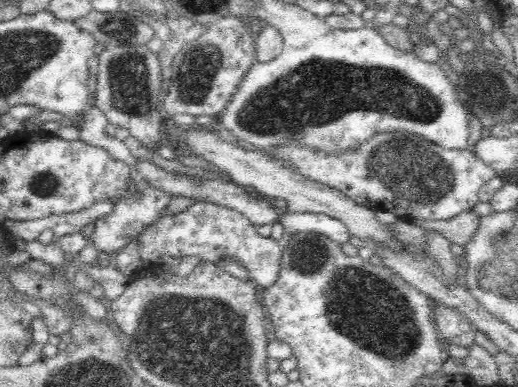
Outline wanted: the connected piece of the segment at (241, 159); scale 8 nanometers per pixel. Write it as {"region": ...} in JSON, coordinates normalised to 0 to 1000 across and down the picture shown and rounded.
{"region":[[[355,326],[353,341],[351,362],[344,372],[344,390],[403,416],[425,444],[438,447],[434,460],[446,470],[463,483],[486,481],[494,486],[496,504],[514,514],[548,514],[554,522],[554,548],[624,553],[660,571],[678,610],[703,620],[710,636],[716,633],[722,643],[774,654],[774,659],[797,664],[797,669],[826,664],[822,649],[807,649],[792,633],[772,633],[764,618],[757,618],[749,581],[737,581],[737,574],[730,574],[724,545],[714,535],[680,519],[664,499],[641,488],[633,478],[585,457],[579,447],[548,429],[541,416],[533,416],[512,395],[473,390],[463,377],[436,370],[429,354],[421,354],[419,328]]]}

